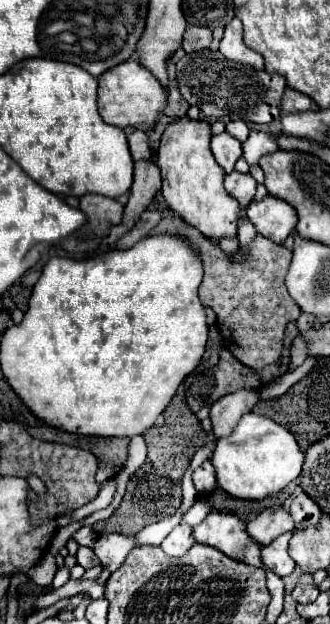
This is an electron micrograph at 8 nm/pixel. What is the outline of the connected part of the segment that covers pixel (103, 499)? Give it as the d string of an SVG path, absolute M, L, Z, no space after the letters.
M114 479L103 482L100 485L98 496L90 503L74 511L70 524L82 520L95 511L108 507L113 500L115 490L116 482Z

